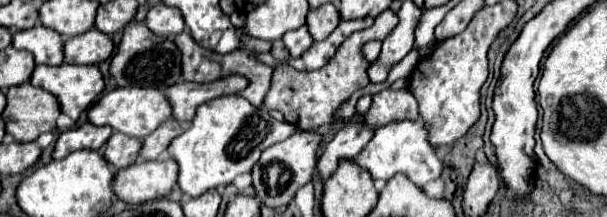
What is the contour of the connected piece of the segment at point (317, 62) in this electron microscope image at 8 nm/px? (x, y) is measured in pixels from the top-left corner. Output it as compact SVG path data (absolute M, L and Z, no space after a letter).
M364 17L364 19L352 19L352 21L340 21L340 25L324 39L314 43L306 53L302 53L298 59L288 59L290 65L298 71L314 71L318 67L324 67L330 61L330 55L334 55L336 47L352 33L364 27L370 27L372 17Z

